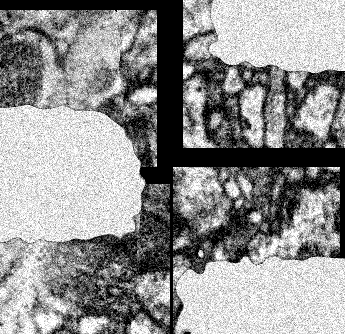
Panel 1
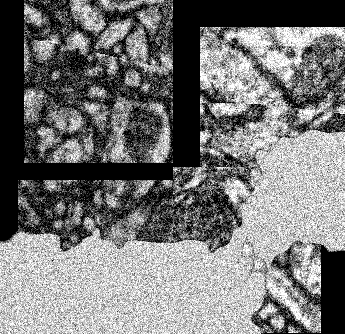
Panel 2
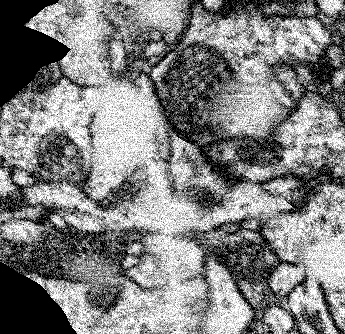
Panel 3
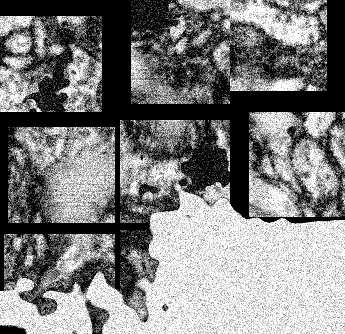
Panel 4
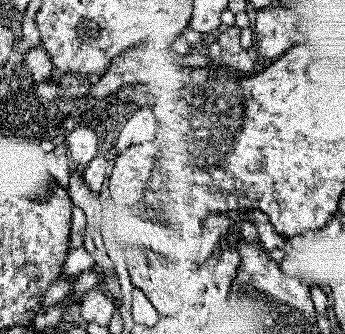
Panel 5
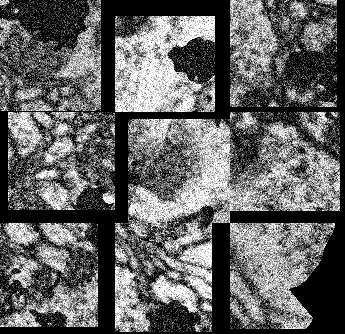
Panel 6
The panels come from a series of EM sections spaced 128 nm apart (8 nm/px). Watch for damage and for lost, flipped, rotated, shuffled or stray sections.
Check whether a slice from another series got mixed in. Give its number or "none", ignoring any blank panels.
none

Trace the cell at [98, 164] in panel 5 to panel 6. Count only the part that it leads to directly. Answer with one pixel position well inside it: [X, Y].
[55, 232]

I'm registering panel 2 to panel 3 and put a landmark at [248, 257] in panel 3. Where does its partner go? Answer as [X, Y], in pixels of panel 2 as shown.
[189, 232]

